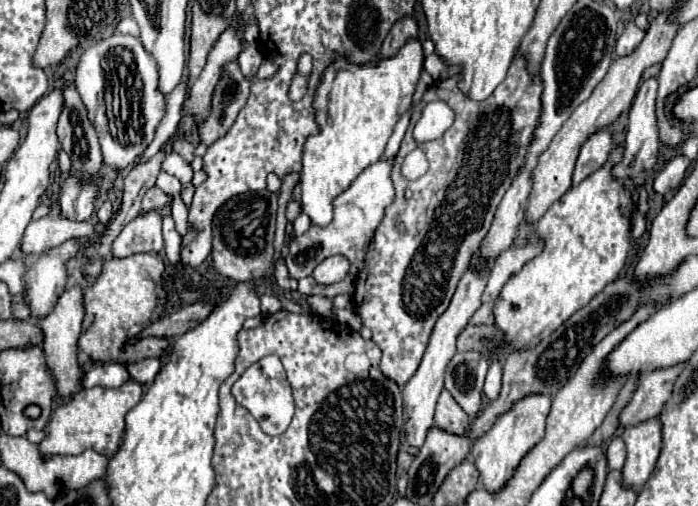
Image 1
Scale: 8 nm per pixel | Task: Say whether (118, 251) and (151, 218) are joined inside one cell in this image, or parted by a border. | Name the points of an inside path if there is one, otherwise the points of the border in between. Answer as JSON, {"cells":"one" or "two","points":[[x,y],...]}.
{"cells":"one","points":[[128,230]]}

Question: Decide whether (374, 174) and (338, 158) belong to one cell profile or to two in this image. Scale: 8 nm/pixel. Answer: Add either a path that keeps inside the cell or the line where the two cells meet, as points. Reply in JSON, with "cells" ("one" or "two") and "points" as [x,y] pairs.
{"cells":"two","points":[[334,216],[333,203],[336,198],[343,191],[346,191],[369,165],[373,165],[373,163],[377,163],[377,161],[384,158]]}

